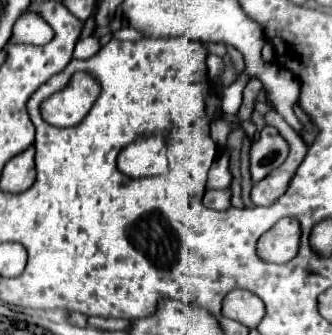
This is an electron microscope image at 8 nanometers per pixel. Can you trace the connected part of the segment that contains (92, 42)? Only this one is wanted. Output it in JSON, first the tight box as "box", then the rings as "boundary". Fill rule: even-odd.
{"box":[73,32,101,58],"boundary":[[[93,32],[87,38],[83,38],[83,40],[77,42],[73,56],[75,58],[89,58],[89,56],[95,56],[95,52],[99,52],[99,50],[101,50],[101,42],[99,42],[99,38]]]}

